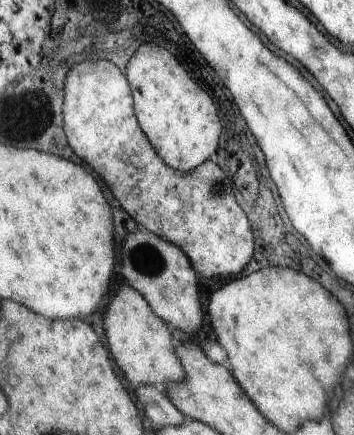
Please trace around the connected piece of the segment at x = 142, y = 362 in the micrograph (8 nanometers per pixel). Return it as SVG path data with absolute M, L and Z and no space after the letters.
M124 284L106 312L106 332L118 364L134 386L154 385L164 388L168 383L185 377L183 364L174 354L170 330L164 319L156 314L143 294L131 284Z

